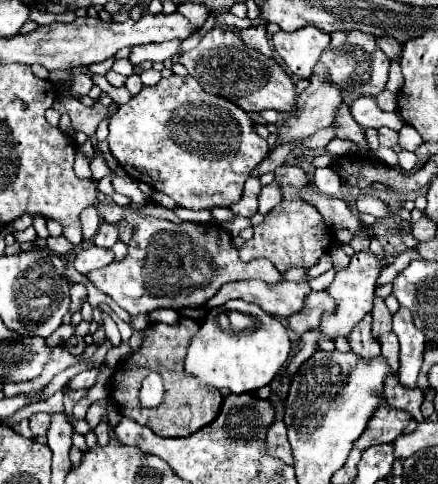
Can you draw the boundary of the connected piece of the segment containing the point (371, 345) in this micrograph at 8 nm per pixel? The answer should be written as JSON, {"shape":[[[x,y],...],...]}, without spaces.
{"shape":[[[369,312],[369,316],[363,316],[361,324],[357,324],[357,328],[353,328],[353,332],[347,336],[347,340],[349,340],[351,350],[357,352],[357,354],[361,354],[363,358],[379,356],[381,346],[371,336],[371,312]]]}

